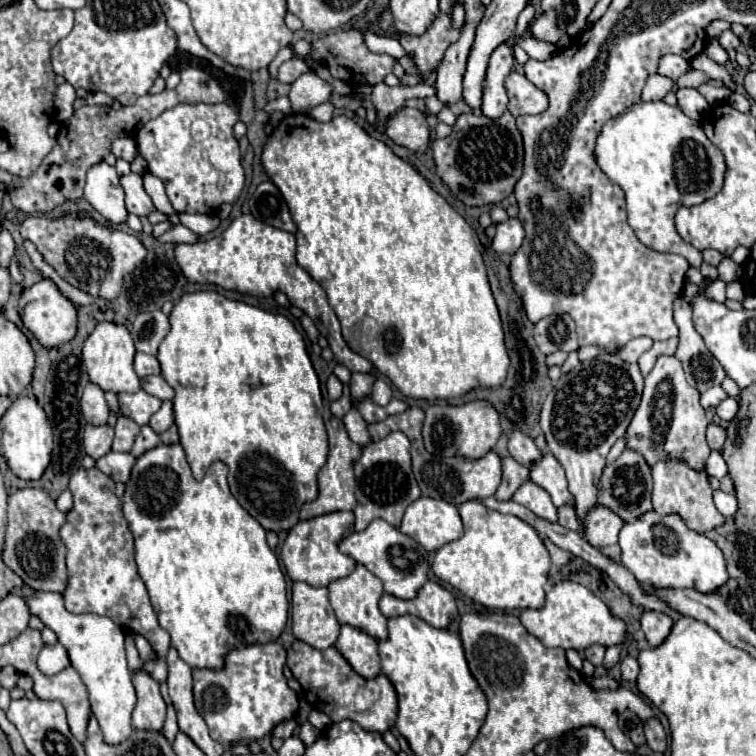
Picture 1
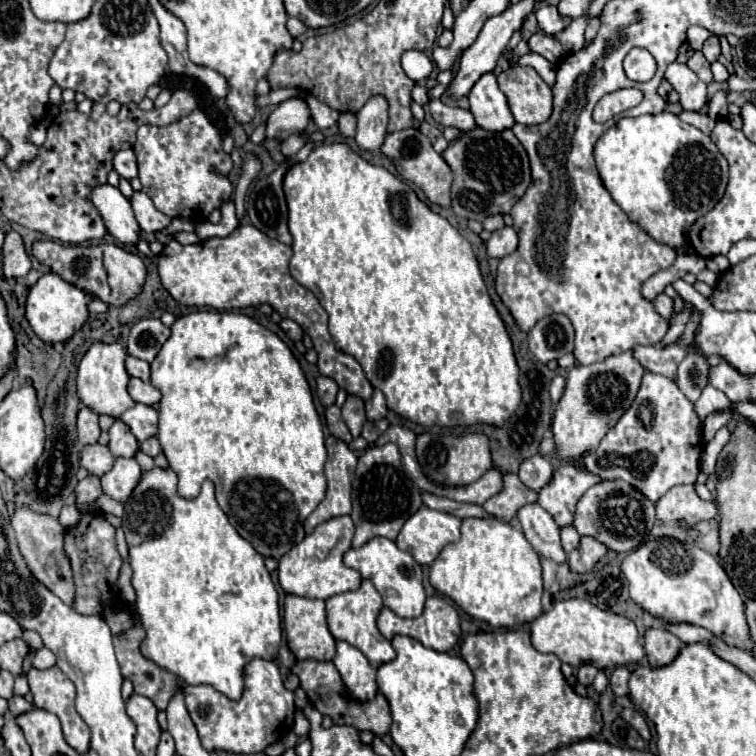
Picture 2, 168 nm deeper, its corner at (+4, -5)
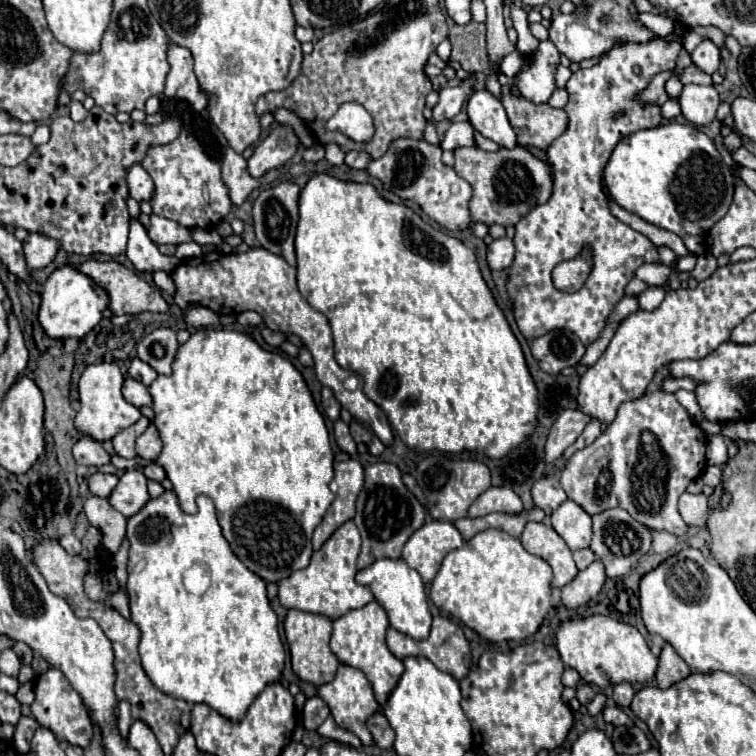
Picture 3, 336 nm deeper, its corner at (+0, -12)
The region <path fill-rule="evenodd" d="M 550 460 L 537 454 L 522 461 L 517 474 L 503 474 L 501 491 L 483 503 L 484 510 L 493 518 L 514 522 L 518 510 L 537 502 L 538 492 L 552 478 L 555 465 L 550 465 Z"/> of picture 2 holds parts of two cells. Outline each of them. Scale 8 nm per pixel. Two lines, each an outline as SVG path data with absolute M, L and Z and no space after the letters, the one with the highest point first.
M542 454L526 458L518 466L517 477L527 488L539 492L552 478L555 465L550 465L550 460Z
M515 473L503 474L503 486L499 493L483 503L484 510L493 518L514 522L518 510L530 503L537 502L538 492L527 488Z

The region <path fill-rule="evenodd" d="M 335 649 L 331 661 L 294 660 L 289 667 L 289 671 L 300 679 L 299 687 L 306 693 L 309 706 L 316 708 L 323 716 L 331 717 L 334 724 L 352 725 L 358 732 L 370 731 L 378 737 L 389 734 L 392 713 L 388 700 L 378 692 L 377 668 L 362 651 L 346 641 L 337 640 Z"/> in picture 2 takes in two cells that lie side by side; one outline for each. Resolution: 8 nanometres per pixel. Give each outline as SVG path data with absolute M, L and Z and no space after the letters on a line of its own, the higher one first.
M337 640L335 649L331 661L340 672L347 696L363 702L373 700L379 693L377 668L374 668L362 651L346 641Z
M317 659L294 660L289 667L289 671L300 679L299 687L306 693L306 697L310 702L309 706L316 708L323 716L331 717L334 724L352 725L358 732L370 731L378 737L389 734L393 719L386 697L379 692L370 701L363 702L350 698L345 692L340 672L338 672L332 661L318 661Z

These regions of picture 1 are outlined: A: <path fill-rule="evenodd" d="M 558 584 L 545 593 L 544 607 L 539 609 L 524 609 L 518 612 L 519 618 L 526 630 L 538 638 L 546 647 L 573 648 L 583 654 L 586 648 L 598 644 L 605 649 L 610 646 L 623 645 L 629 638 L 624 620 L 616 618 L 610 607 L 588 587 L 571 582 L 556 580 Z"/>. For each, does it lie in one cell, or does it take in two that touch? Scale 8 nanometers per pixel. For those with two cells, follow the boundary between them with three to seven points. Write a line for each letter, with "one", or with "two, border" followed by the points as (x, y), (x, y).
A: one

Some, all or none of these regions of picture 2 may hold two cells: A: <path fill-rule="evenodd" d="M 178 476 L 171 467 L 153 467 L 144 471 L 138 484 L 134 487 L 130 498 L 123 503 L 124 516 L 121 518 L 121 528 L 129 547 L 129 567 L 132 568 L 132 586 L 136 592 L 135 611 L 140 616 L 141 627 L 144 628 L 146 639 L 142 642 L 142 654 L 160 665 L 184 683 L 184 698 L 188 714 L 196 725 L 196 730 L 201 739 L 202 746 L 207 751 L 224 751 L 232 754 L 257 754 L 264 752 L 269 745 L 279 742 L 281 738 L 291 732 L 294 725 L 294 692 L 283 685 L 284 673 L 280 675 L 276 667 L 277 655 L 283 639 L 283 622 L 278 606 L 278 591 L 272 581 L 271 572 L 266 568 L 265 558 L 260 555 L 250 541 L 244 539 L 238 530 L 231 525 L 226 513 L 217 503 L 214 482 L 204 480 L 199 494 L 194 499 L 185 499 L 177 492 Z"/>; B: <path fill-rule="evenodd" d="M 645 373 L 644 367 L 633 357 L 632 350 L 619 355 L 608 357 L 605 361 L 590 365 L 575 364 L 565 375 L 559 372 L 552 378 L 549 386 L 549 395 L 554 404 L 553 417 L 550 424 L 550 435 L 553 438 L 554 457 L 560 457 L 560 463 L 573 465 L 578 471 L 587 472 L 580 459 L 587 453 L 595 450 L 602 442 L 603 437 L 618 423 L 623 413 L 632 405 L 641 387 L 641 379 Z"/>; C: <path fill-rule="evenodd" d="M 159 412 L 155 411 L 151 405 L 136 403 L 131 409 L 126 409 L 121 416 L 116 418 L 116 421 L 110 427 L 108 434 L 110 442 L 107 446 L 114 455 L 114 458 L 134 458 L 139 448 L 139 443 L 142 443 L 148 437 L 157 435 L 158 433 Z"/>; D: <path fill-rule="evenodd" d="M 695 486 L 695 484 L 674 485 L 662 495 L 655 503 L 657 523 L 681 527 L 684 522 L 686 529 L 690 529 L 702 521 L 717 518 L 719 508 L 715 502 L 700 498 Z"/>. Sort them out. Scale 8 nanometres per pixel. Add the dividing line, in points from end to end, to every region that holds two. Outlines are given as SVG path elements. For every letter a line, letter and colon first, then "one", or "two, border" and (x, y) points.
A: two, border (275, 661), (254, 656), (242, 668), (243, 686), (237, 699), (209, 684), (184, 684)
B: two, border (565, 375), (564, 387), (555, 404)
C: two, border (116, 418), (119, 418), (129, 428), (139, 442)
D: one

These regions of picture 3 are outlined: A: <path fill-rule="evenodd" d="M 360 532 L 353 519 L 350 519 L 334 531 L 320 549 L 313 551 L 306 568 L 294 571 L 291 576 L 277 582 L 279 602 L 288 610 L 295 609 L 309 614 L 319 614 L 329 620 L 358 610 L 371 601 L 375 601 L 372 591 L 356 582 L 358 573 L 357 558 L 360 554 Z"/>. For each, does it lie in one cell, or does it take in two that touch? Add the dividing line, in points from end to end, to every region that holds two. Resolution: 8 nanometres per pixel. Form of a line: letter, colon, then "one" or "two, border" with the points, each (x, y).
A: one

